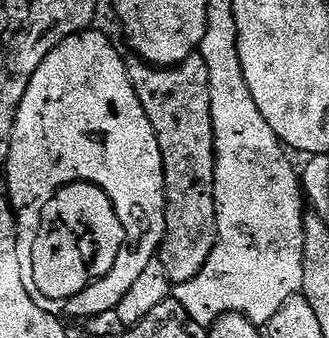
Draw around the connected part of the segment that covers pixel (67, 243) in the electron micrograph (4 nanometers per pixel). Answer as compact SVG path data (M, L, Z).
M87 181L65 185L47 198L44 212L38 218L39 225L32 245L30 281L41 298L49 297L60 303L78 295L99 277L105 277L124 245L124 228L114 203L105 189Z

